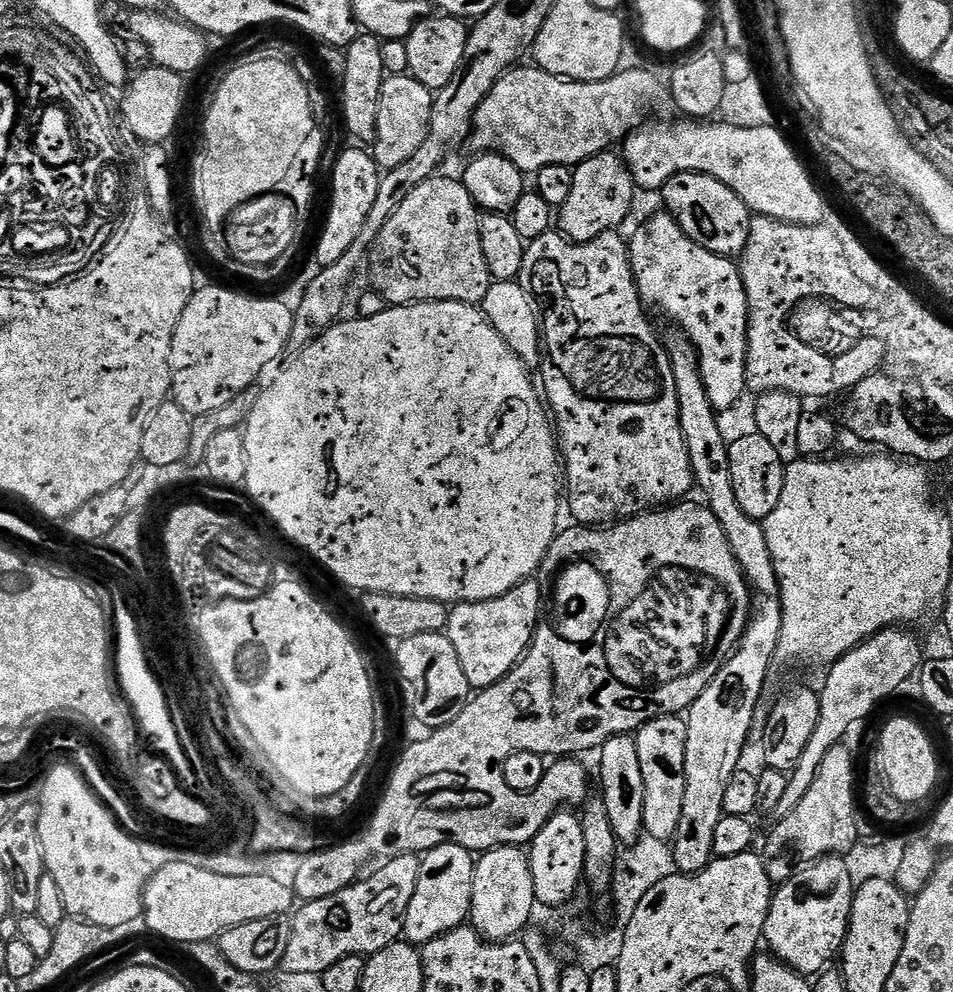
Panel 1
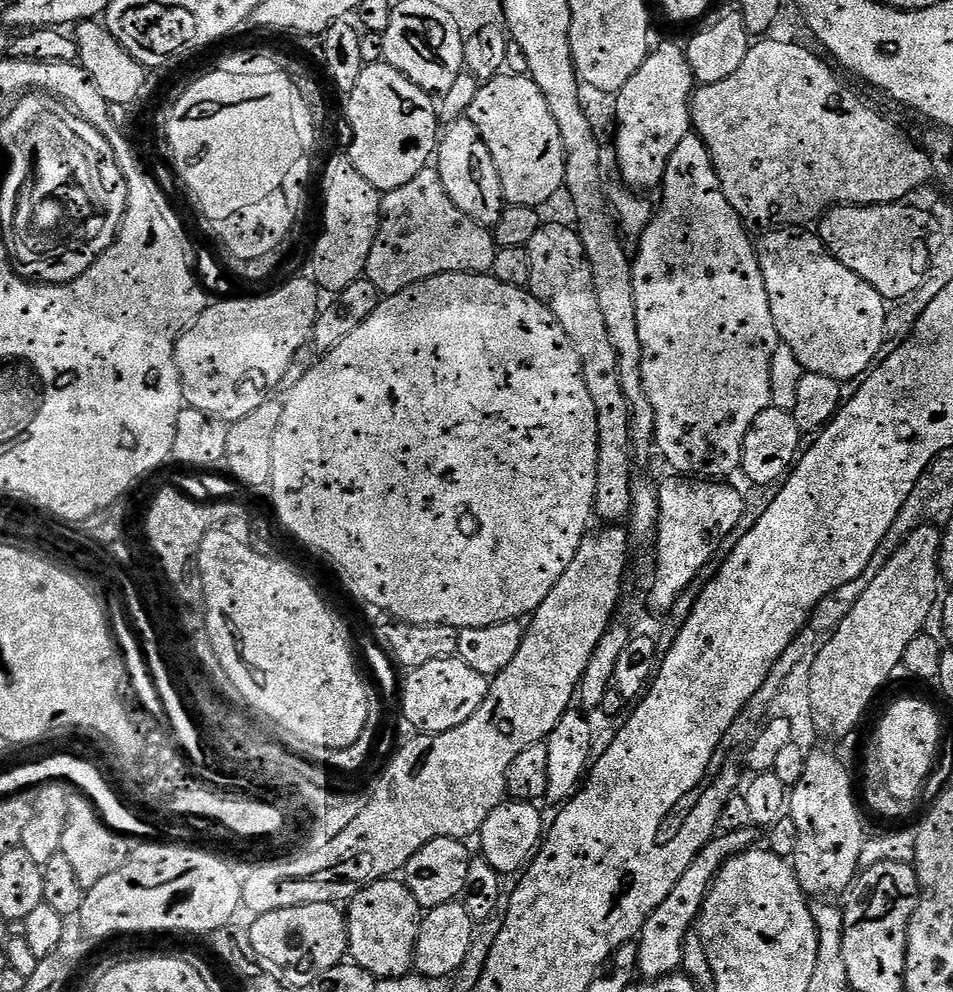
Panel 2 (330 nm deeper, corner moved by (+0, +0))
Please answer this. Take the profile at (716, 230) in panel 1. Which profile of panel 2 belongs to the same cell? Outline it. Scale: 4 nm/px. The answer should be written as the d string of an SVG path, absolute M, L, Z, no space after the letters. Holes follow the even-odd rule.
M783 227L765 231L763 235L761 235L764 237L762 237L761 240L758 240L756 257L760 260L762 282L766 282L766 298L770 298L770 314L774 314L774 326L780 335L781 345L789 347L790 350L794 352L794 357L801 363L805 372L826 374L826 378L834 378L841 382L856 379L856 381L859 381L861 377L863 377L865 373L877 363L878 357L881 355L880 347L882 347L883 344L886 344L884 327L888 321L889 309L886 307L884 296L878 294L878 290L874 290L874 286L870 286L870 282L862 282L862 278L858 278L858 274L854 274L854 270L846 270L846 266L842 266L842 262L838 262L838 258L832 256L832 251L824 245L824 242L820 239L819 235L817 235L815 231L808 231L812 230L805 230L803 227Z

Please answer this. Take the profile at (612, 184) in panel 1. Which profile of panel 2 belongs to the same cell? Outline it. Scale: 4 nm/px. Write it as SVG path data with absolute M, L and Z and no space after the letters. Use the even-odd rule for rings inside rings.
M660 44L651 49L646 59L642 62L642 66L638 66L638 70L634 74L634 78L630 78L630 82L626 82L626 86L622 86L620 92L615 93L616 100L616 164L620 167L620 176L625 180L627 187L632 190L644 190L640 188L656 188L659 189L664 182L666 174L666 162L670 162L670 154L674 154L674 150L678 146L678 142L682 142L682 138L686 138L693 131L692 126L692 105L694 103L694 81L692 71L688 65L688 54L683 47L680 48L676 44Z

